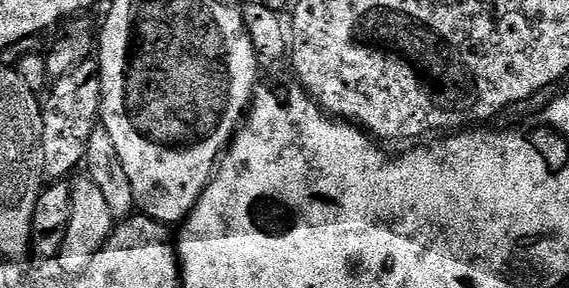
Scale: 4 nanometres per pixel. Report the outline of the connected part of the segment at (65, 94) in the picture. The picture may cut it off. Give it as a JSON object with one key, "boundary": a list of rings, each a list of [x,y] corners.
{"boundary":[[[98,59],[82,60],[76,68],[58,77],[50,85],[46,96],[41,104],[43,127],[39,134],[37,156],[41,161],[42,175],[44,172],[48,181],[59,182],[67,178],[78,164],[80,167],[86,161],[87,143],[100,119],[101,82]]]}

